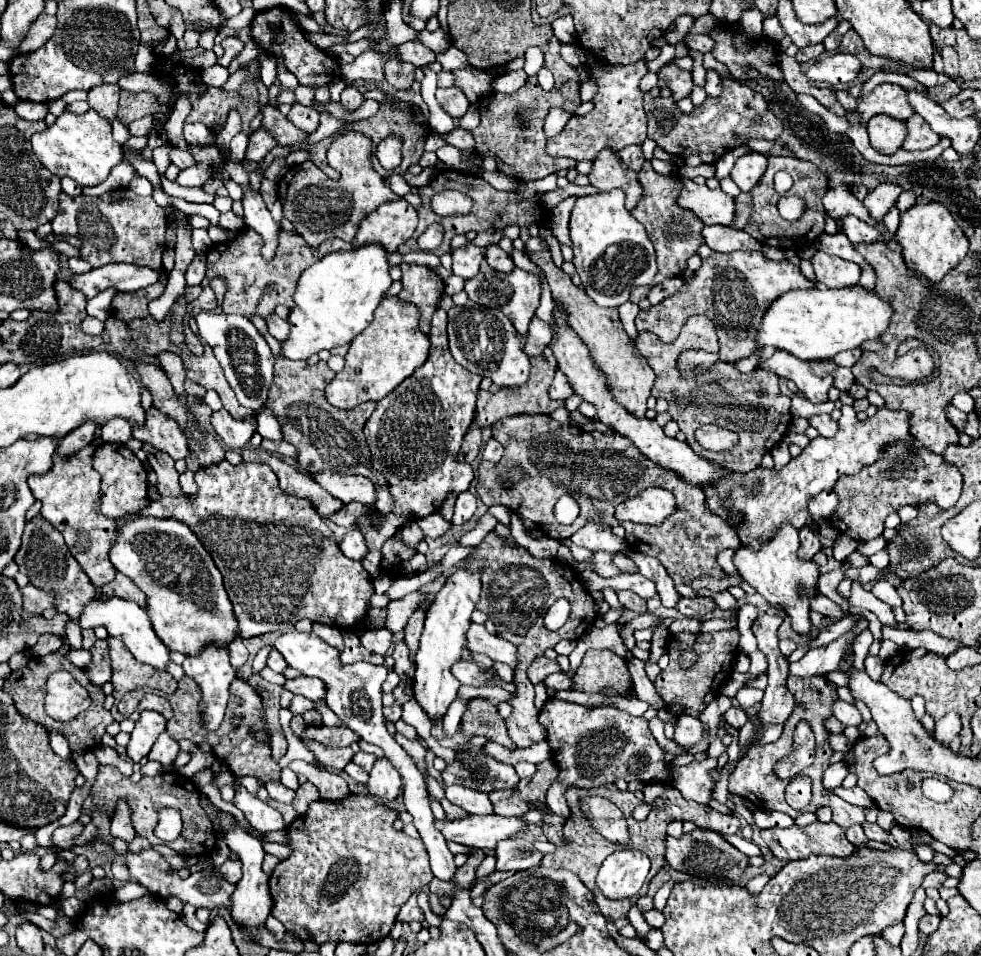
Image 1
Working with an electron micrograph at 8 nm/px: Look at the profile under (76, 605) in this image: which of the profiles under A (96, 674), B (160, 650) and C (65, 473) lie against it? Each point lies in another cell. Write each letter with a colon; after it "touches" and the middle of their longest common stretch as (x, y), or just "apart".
A: apart
B: touches (84, 606)
C: touches (69, 550)

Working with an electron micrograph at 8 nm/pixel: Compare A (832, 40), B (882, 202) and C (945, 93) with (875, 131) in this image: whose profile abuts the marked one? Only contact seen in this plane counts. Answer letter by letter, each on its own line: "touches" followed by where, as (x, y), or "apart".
A: apart
B: apart
C: apart

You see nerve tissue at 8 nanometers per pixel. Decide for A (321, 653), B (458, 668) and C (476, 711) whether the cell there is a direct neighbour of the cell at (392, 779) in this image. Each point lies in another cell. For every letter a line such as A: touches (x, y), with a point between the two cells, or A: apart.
A: touches (394, 766)
B: apart
C: apart

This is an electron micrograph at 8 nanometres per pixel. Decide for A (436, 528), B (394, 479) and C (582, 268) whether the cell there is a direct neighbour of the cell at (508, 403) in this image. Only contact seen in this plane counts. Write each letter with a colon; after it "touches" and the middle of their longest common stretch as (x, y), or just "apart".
A: apart
B: touches (475, 406)
C: apart

